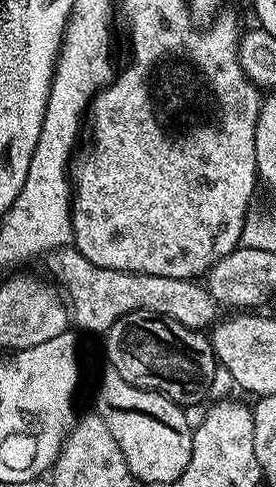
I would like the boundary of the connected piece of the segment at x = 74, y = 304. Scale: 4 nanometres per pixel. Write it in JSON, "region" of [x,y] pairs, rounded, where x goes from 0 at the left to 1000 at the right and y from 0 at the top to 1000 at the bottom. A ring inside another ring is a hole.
{"region":[[[264,505],[203,507],[174,515],[167,526],[170,550],[185,556],[188,571],[217,583],[210,589],[250,626],[250,649],[268,671],[275,665],[315,682],[384,686],[409,661],[424,661],[453,645],[500,639],[609,649],[656,661],[674,674],[710,678],[732,676],[732,665],[761,667],[783,655],[786,618],[750,602],[746,589],[725,581],[707,583],[714,579],[696,573],[645,575],[507,559],[395,554],[322,538],[322,530],[297,526]]]}

